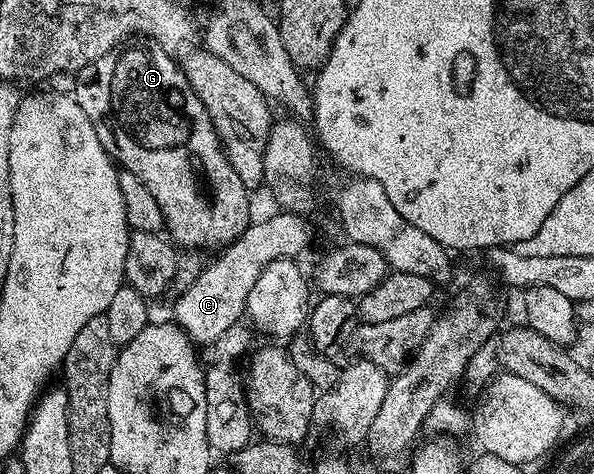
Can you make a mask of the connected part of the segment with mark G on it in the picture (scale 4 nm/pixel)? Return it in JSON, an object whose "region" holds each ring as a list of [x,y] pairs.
{"region":[[[137,37],[120,43],[115,49],[103,53],[99,61],[91,61],[91,65],[76,72],[72,96],[83,113],[87,113],[87,121],[91,121],[110,159],[124,170],[135,173],[135,177],[147,185],[155,201],[159,201],[168,238],[181,249],[216,252],[228,247],[249,228],[251,188],[243,185],[243,181],[239,181],[239,173],[231,169],[231,161],[225,156],[221,138],[217,136],[203,101],[199,101],[195,89],[191,89],[182,64],[173,59],[176,58],[170,52],[149,39]]]}

